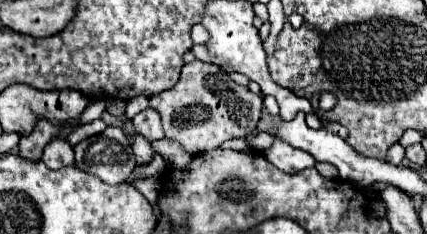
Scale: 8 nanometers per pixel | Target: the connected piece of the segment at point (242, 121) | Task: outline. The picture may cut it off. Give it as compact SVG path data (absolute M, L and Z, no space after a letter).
M194 61L182 67L180 79L172 89L166 89L150 97L150 107L154 107L162 117L164 137L168 141L180 143L190 155L212 151L230 139L246 139L256 131L264 103L260 95L254 95L248 87L236 85L226 71L212 63Z

